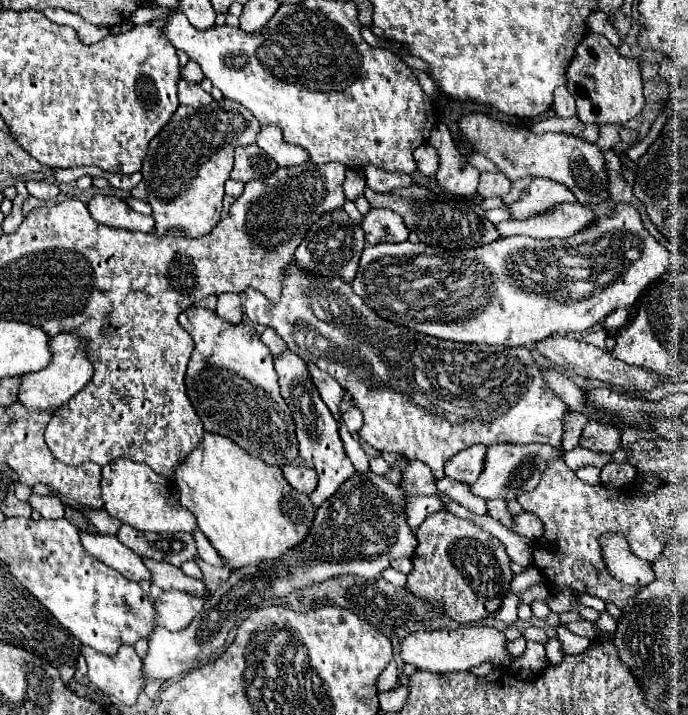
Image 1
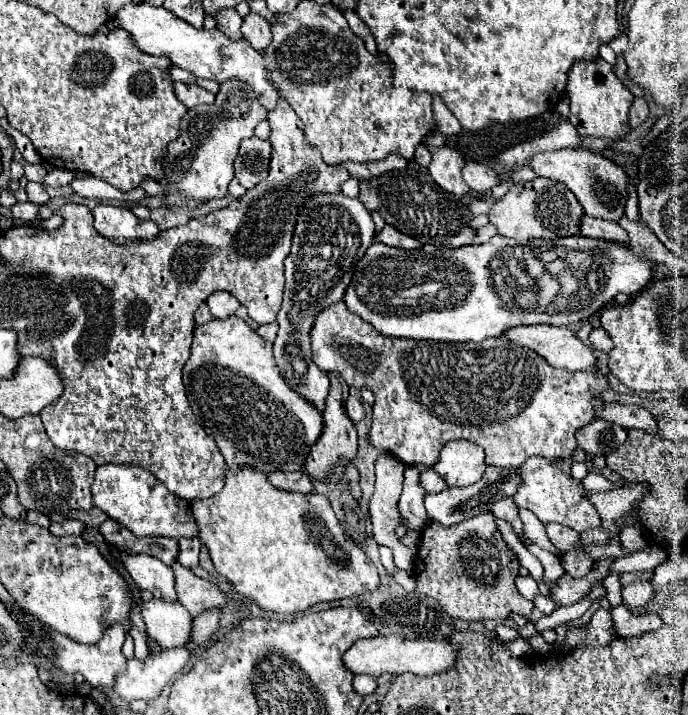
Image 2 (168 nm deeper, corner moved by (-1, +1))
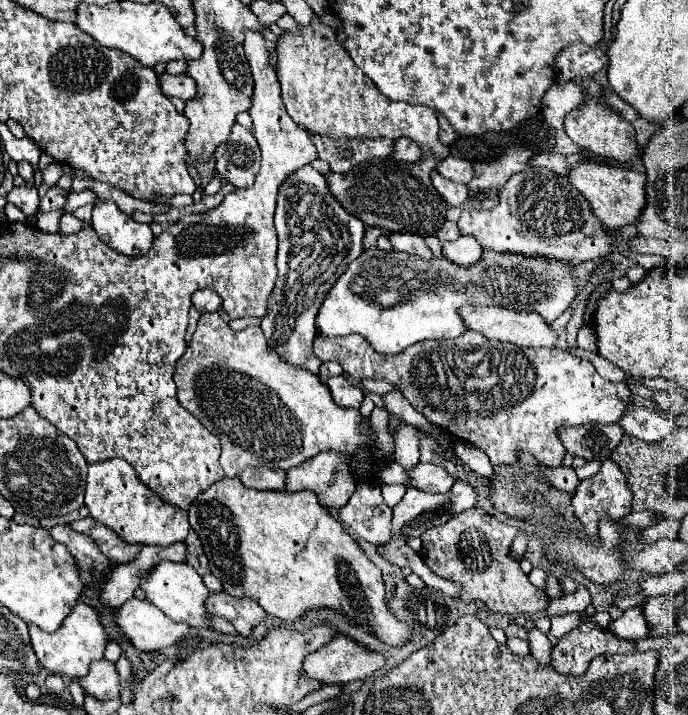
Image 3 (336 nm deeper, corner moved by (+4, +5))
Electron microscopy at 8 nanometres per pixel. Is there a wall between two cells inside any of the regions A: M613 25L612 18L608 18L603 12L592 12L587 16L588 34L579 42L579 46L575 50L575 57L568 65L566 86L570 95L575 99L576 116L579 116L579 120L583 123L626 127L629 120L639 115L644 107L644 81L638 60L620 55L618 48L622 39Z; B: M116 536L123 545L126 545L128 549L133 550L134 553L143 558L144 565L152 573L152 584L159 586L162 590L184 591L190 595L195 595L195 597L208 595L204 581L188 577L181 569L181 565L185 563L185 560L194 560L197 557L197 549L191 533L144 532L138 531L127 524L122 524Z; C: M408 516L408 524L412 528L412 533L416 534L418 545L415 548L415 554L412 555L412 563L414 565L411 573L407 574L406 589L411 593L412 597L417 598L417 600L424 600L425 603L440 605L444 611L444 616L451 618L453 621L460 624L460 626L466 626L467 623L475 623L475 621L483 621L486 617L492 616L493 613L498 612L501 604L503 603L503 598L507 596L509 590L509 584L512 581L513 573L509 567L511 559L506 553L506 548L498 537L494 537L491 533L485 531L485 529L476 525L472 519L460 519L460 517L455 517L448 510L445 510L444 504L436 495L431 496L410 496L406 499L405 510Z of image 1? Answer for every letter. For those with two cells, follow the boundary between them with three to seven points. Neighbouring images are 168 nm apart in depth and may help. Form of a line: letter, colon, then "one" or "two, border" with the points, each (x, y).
A: two, border (588, 32), (602, 34), (617, 48)
B: two, border (143, 558), (168, 562), (180, 568)
C: two, border (444, 509), (432, 512), (418, 526), (416, 533)

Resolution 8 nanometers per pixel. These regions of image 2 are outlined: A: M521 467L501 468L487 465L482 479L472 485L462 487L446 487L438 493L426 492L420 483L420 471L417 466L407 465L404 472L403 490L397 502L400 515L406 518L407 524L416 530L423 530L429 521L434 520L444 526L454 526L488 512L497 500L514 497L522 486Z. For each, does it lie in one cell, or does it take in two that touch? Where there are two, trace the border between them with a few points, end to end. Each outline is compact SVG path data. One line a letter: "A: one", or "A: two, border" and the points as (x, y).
A: two, border (429, 493), (423, 499), (423, 505), (429, 520)

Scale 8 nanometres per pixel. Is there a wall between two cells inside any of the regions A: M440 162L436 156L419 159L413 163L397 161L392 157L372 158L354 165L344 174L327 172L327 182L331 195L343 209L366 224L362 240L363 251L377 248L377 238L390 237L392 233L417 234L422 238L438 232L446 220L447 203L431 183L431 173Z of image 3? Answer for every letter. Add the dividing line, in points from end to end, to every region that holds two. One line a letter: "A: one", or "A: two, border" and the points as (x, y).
A: two, border (366, 226), (385, 227), (392, 232)

